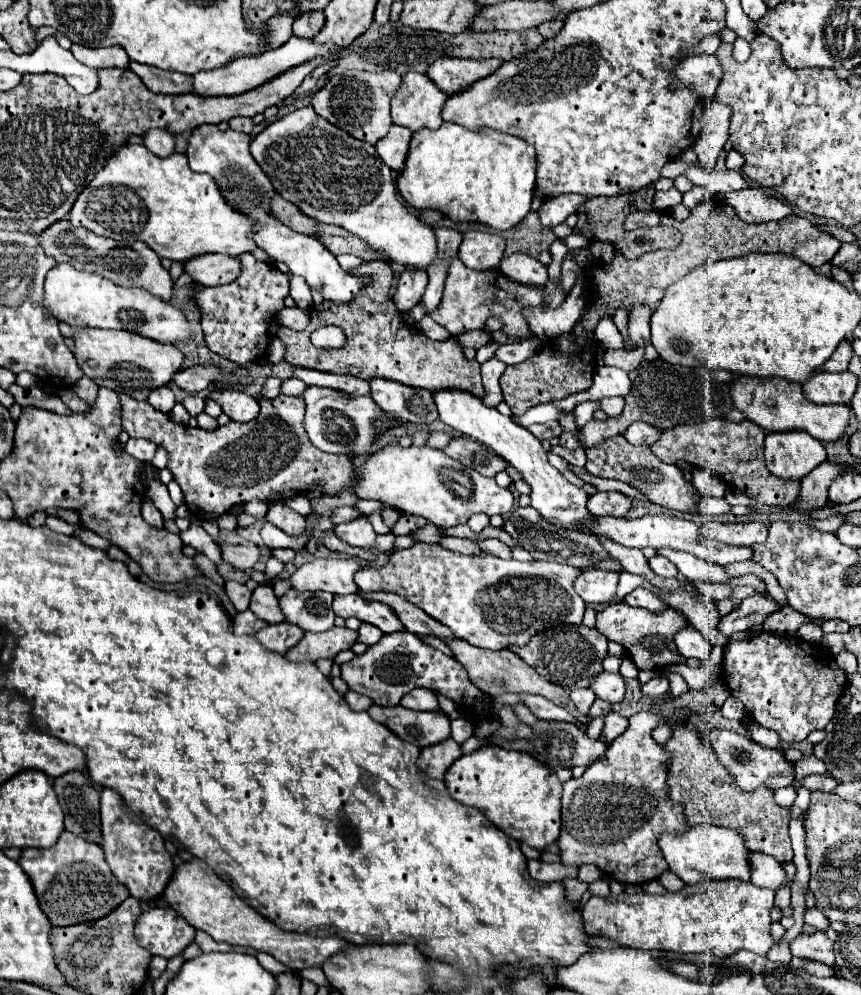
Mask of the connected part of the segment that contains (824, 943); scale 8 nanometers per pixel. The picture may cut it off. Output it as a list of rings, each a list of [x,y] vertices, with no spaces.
[[[815,932],[811,936],[797,936],[791,942],[791,952],[793,956],[815,960],[821,964],[829,964],[835,970],[835,976],[841,978],[841,970],[835,964],[835,952],[833,952],[833,942],[825,936],[825,932]]]

